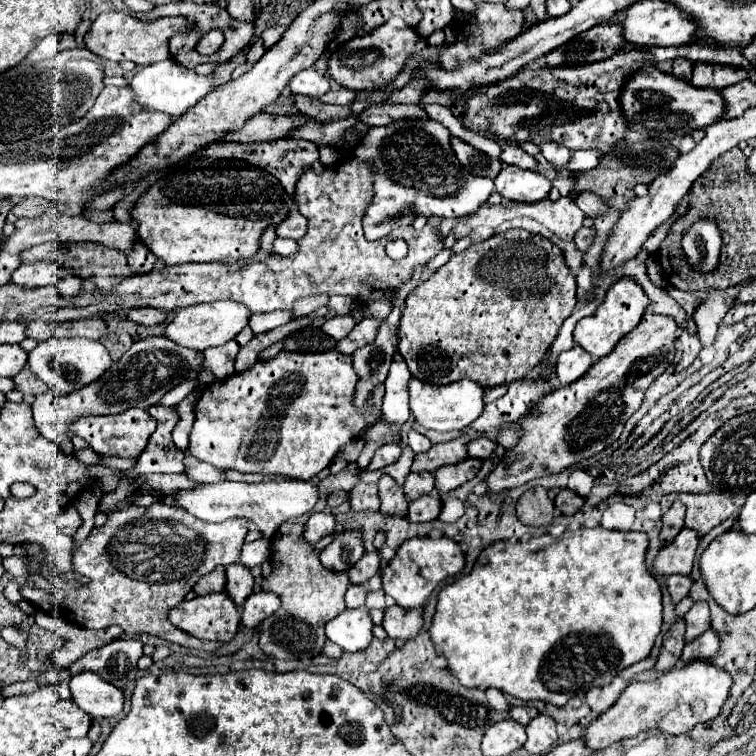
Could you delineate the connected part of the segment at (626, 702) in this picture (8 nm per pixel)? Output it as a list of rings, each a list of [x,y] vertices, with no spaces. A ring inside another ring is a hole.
[[[693,661],[683,669],[671,669],[661,673],[653,683],[629,683],[621,697],[599,715],[585,729],[585,745],[589,751],[599,751],[625,737],[635,737],[641,731],[659,729],[669,735],[689,733],[697,723],[707,723],[715,719],[725,703],[731,687],[731,677],[723,669],[713,667],[709,661]]]

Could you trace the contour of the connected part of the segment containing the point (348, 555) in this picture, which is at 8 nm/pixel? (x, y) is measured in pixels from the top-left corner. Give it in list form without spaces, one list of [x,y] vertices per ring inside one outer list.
[[[345,529],[341,533],[335,533],[333,541],[319,555],[323,567],[327,567],[331,571],[351,569],[365,553],[361,537],[363,535],[357,529]]]

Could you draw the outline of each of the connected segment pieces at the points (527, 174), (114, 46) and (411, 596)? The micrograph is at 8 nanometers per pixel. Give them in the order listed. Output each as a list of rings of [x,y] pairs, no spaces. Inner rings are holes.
[[[505,165],[495,177],[495,187],[505,199],[519,203],[535,203],[549,195],[551,181],[539,171],[527,171],[515,165]]]
[[[109,11],[109,13],[101,13],[93,21],[93,25],[85,33],[83,41],[89,51],[93,51],[95,55],[99,55],[103,59],[109,59],[109,61],[129,59],[129,61],[145,67],[145,65],[153,65],[163,59],[169,59],[165,41],[169,41],[171,35],[187,33],[191,29],[193,29],[191,23],[183,17],[163,17],[163,19],[155,19],[155,21],[147,23],[147,21],[139,21],[131,15],[127,15],[123,11]]]
[[[413,537],[397,549],[395,557],[381,571],[383,591],[385,591],[385,595],[393,597],[397,605],[407,607],[407,609],[419,609],[427,603],[431,591],[447,577],[461,573],[463,565],[465,565],[463,551],[461,551],[459,543],[455,543],[453,539],[449,539],[449,537],[439,537],[439,539]]]

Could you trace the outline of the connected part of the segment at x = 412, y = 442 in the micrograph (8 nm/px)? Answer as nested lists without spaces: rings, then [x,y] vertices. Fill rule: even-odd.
[[[411,429],[409,431],[409,447],[413,449],[413,453],[423,453],[423,451],[427,451],[431,447],[431,441],[425,435]]]

